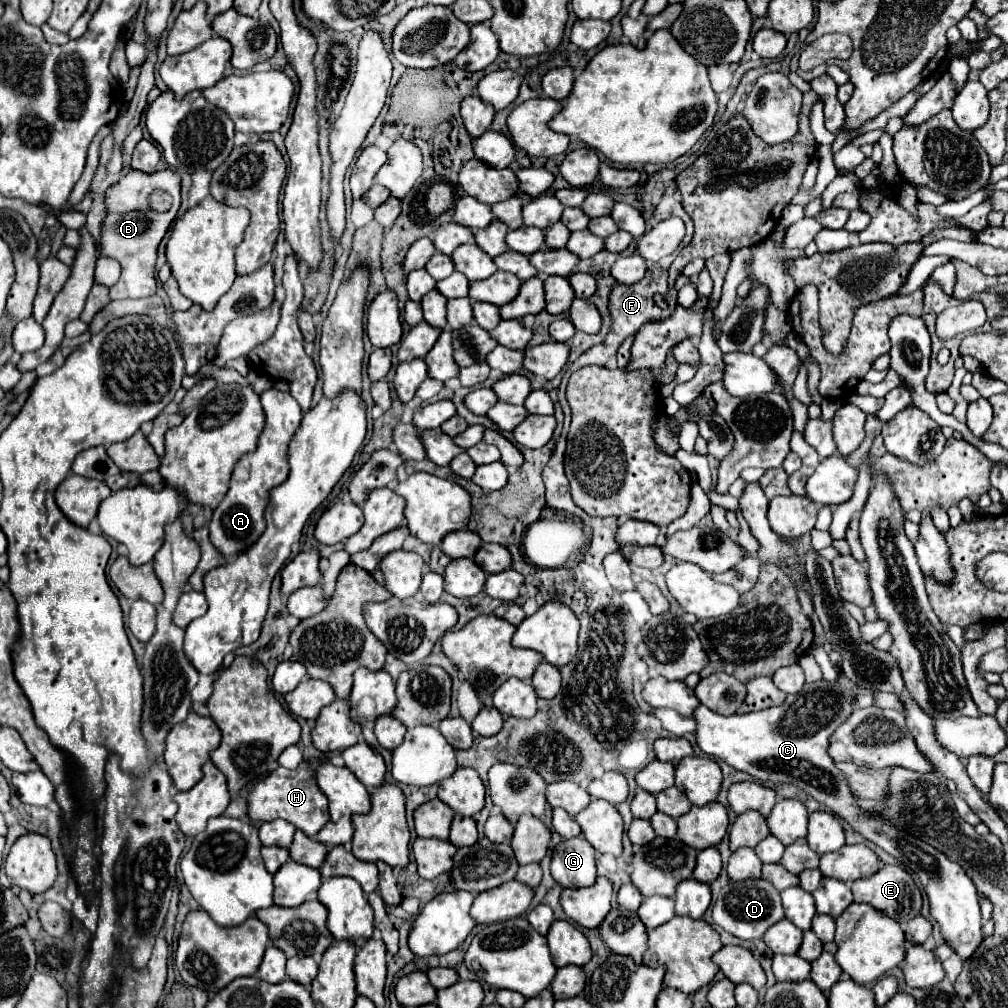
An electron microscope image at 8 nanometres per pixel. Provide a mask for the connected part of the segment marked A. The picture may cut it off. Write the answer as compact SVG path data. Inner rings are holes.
M266 389L260 393L260 401L266 413L266 425L258 439L258 447L254 453L242 455L234 465L230 489L224 501L214 509L214 517L210 523L210 539L226 559L238 555L240 551L244 551L244 547L248 547L262 535L264 509L268 505L270 489L284 483L288 477L288 443L302 419L298 401L286 391Z

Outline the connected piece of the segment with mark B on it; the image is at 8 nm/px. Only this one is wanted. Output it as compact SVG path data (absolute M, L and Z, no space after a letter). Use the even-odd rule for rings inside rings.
M130 169L114 187L106 191L108 217L102 229L102 255L114 257L122 265L122 275L116 285L110 287L110 299L140 299L156 293L156 251L170 223L180 209L180 175L172 169L162 169L146 175L138 169ZM152 197L168 197L164 207L156 211L150 205Z

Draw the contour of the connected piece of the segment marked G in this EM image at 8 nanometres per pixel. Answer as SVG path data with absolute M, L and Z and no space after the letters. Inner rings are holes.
M582 835L560 841L552 851L550 871L562 887L592 885L596 881L594 847Z

